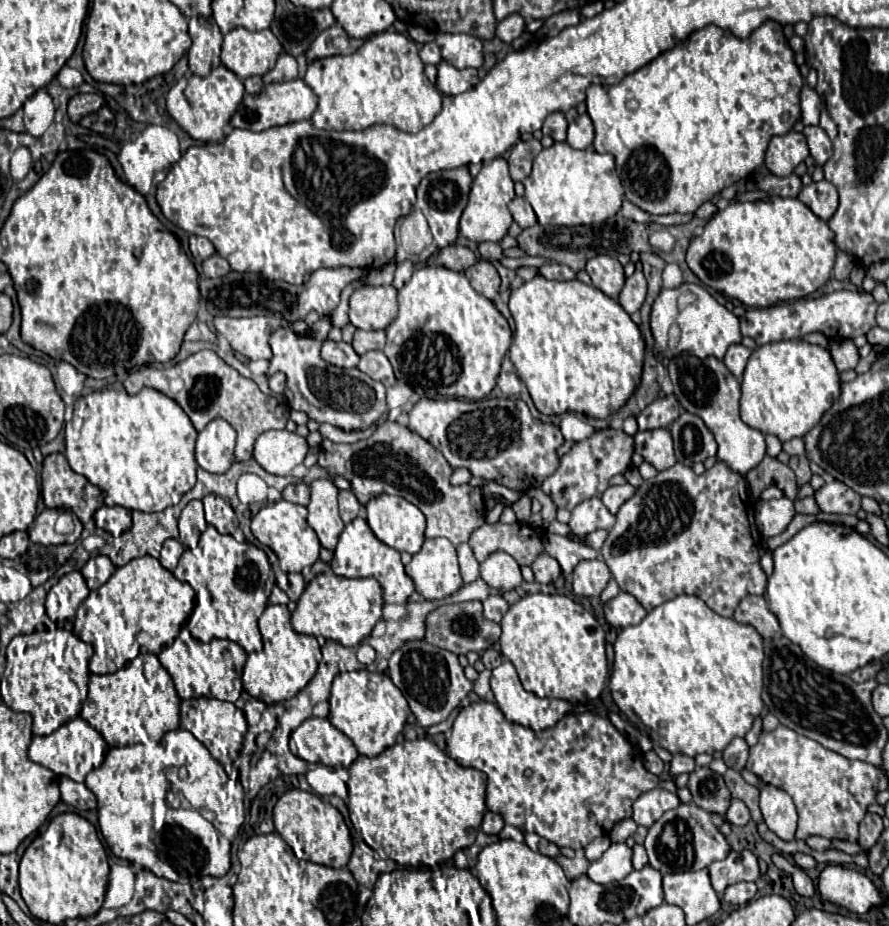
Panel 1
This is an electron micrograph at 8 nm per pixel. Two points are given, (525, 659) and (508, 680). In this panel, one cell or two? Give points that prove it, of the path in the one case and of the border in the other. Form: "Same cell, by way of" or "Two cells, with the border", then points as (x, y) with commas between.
Two cells, with the border (503, 658), (508, 659), (508, 661), (514, 664), (526, 691), (534, 693), (534, 695), (538, 695), (541, 698), (563, 699), (574, 704)

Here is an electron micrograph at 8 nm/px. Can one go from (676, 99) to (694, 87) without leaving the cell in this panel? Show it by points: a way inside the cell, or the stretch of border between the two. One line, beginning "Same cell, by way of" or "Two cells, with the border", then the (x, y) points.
Same cell, by way of (685, 94)

